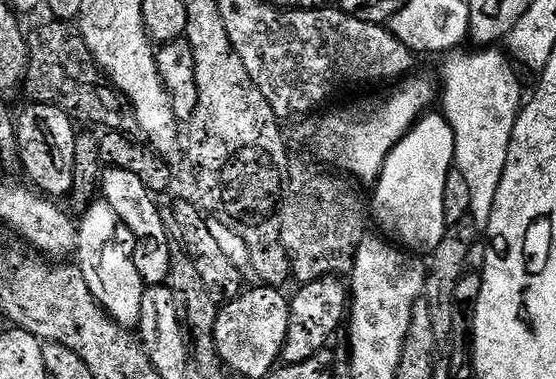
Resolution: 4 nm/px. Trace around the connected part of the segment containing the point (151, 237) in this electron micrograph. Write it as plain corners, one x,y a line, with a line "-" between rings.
107,168
101,176
101,196
107,205
129,226
129,230
135,236
135,265
141,274
144,285
163,286
166,285
167,275
171,269
171,249
173,240
167,237
169,224
159,213
159,208
155,205
156,197
141,182
141,178
136,178
134,174
129,174
127,170
117,170

